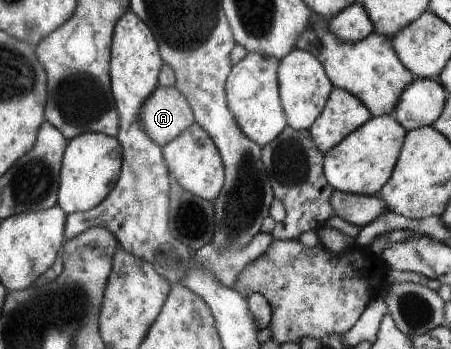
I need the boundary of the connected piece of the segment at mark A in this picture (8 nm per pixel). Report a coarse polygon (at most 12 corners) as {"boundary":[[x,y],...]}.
{"boundary":[[176,87],[146,101],[142,128],[161,147],[194,124]]}

